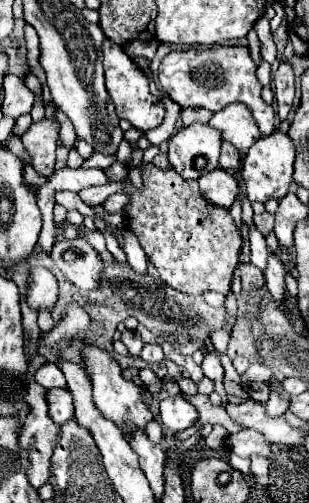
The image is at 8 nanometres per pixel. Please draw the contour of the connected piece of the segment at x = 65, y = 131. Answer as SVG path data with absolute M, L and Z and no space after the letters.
M57 110L57 112L55 112L55 118L57 118L57 120L59 120L59 124L61 124L59 140L61 140L67 148L73 148L73 146L75 146L75 140L77 140L77 134L75 134L75 128L73 128L71 120L69 120L61 110Z

